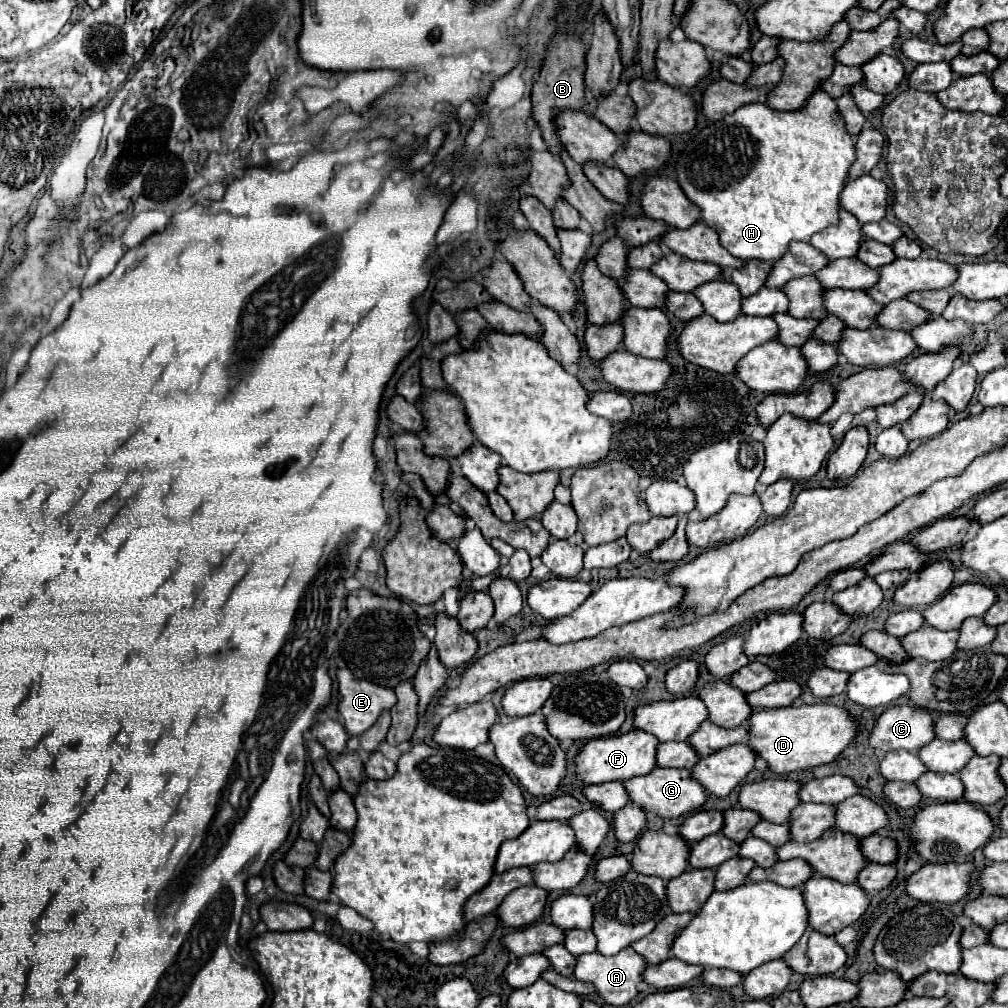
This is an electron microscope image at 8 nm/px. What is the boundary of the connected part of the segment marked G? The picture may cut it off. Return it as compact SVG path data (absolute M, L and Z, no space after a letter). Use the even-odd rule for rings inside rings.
M655 768L651 774L631 778L623 784L635 804L647 812L657 812L661 818L679 818L691 814L709 800L709 792L691 776L691 770L685 768Z

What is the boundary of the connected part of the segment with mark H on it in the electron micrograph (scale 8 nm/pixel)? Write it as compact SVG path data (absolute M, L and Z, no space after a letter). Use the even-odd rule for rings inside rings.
M817 90L807 106L797 112L777 112L765 102L755 102L741 106L721 122L711 122L695 134L691 146L679 156L677 182L687 198L701 208L701 222L719 234L721 244L733 256L777 262L793 240L809 242L813 234L839 222L839 194L853 162L855 142L845 128L837 102L827 92Z

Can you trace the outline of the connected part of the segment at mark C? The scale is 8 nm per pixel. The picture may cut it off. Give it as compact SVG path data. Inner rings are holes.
M893 706L877 718L869 744L883 752L919 752L933 738L933 716L929 710L913 706Z

